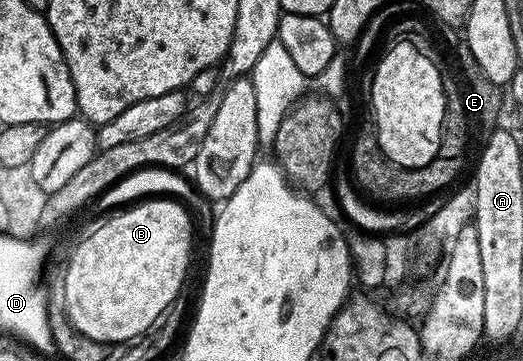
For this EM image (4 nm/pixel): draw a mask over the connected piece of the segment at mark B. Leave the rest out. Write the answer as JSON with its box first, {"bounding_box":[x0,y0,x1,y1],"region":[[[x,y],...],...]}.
{"bounding_box":[61,199,192,343],"region":[[[144,199],[107,218],[72,251],[63,273],[61,304],[81,335],[104,343],[134,341],[164,316],[162,313],[183,289],[191,265],[192,214],[175,199]]]}

